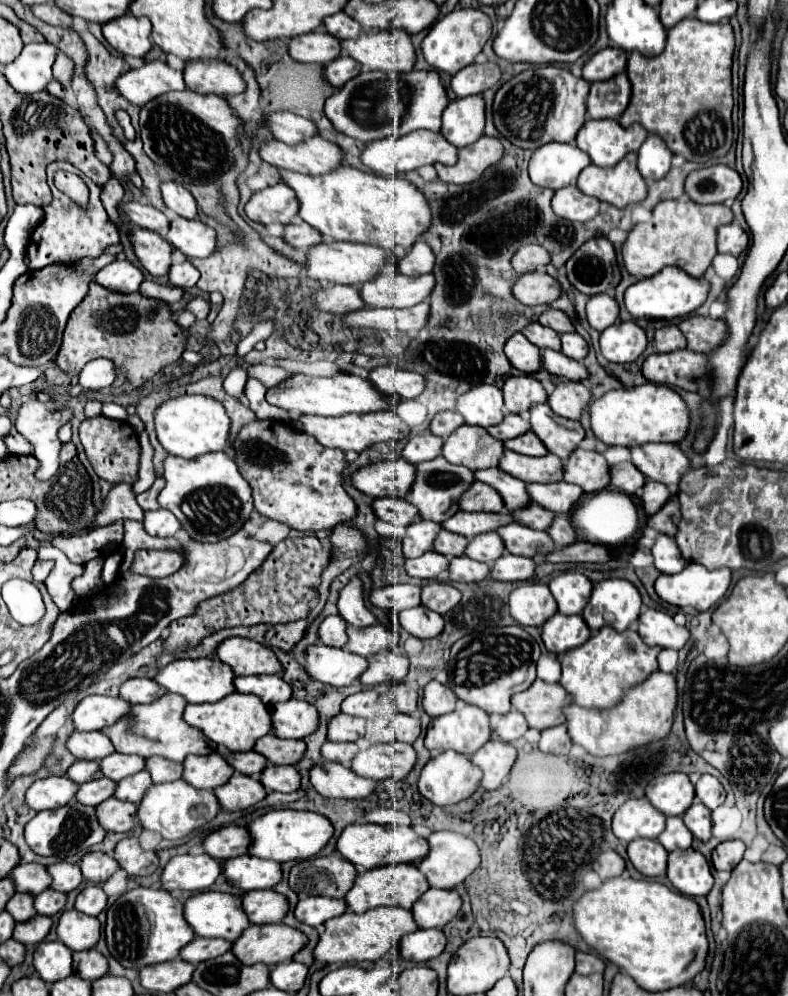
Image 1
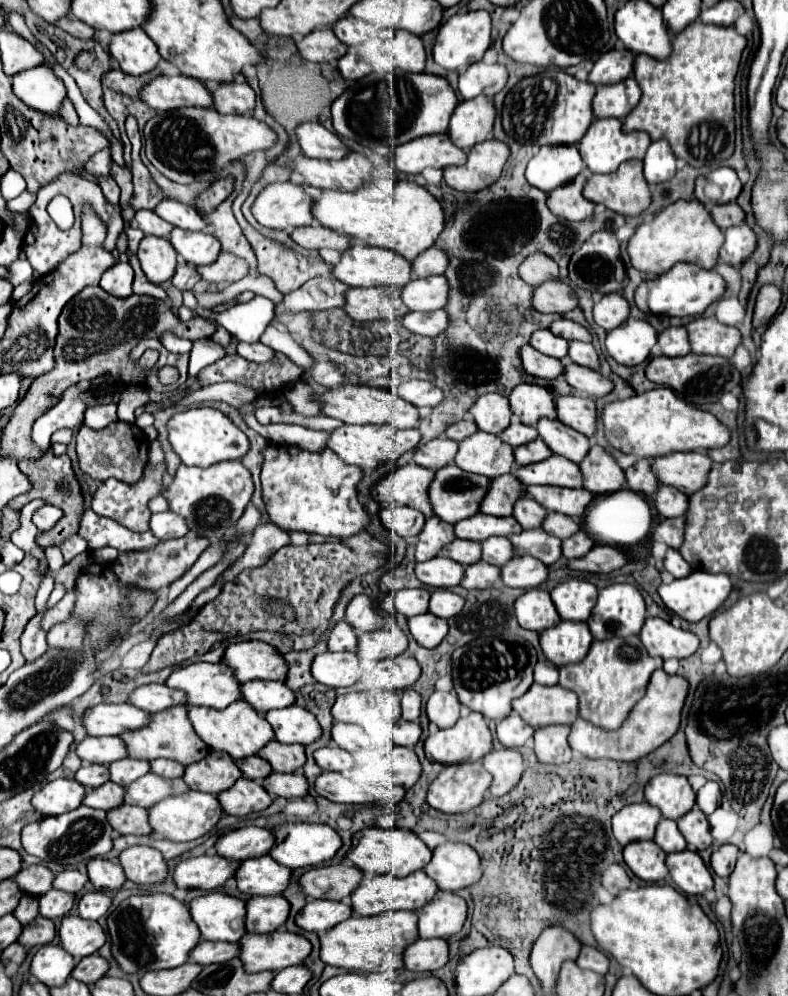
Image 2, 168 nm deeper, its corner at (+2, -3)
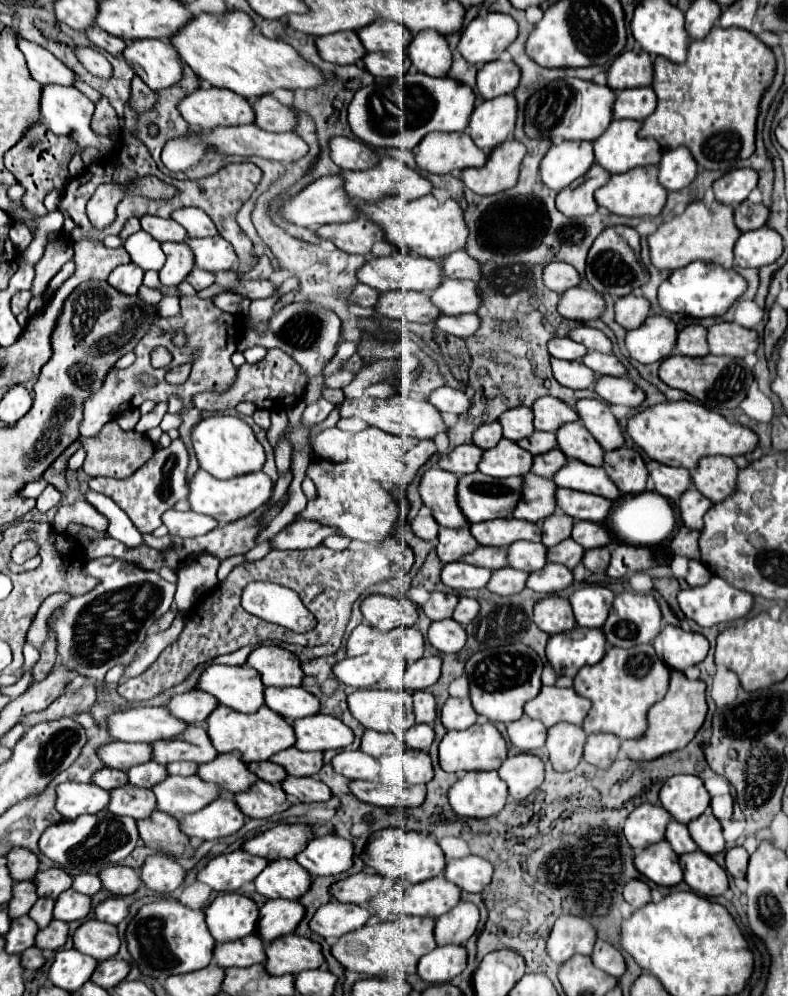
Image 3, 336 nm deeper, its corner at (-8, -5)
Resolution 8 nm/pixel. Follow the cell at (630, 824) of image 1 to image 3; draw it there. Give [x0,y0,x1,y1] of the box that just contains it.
[625,804,671,850]

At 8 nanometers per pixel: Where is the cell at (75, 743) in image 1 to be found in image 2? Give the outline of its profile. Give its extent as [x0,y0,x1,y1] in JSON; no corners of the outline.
[77,736,127,764]

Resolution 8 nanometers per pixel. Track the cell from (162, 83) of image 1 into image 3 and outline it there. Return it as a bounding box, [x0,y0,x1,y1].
[177,88,251,128]

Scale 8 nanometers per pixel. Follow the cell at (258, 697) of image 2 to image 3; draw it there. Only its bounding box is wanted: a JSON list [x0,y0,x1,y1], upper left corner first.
[265,686,319,722]

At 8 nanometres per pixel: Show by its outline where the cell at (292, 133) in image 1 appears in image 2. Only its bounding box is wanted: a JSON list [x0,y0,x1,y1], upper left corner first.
[295,122,349,160]

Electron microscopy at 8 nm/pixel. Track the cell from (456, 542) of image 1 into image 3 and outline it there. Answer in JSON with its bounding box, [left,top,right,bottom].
[461,546,507,570]

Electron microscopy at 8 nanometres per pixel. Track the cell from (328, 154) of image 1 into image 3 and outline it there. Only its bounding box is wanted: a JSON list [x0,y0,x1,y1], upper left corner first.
[339,156,433,202]

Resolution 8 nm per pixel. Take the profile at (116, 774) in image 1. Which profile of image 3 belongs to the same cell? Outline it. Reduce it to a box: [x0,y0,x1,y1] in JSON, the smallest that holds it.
[127,760,167,788]

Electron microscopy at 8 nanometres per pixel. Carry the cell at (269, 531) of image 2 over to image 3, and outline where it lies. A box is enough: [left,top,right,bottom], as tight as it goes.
[271,518,335,550]

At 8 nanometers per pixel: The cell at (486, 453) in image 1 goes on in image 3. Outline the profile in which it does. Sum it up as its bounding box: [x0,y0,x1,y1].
[479,438,533,478]

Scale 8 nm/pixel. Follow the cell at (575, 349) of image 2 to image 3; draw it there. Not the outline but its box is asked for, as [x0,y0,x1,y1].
[581,352,625,376]

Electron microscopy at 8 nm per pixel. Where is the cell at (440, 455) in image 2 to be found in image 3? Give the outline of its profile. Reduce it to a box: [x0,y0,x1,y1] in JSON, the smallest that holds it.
[437,444,483,476]

